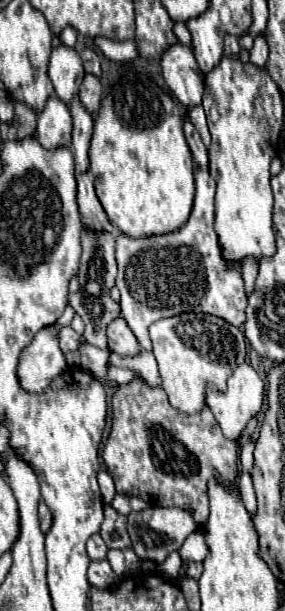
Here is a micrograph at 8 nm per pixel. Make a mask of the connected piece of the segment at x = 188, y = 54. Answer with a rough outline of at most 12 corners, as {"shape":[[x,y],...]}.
{"shape":[[191,47],[163,53],[165,83],[185,107],[201,105],[205,77]]}

